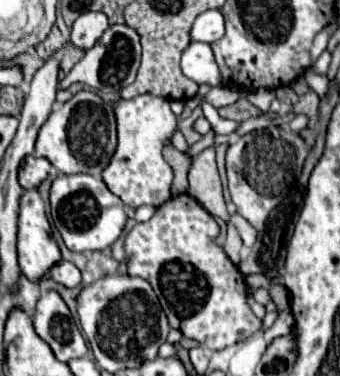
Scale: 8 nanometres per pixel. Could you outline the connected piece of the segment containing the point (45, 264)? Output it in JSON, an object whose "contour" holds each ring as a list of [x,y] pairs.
{"contour":[[[24,190],[20,198],[20,212],[18,212],[18,260],[20,268],[26,278],[38,282],[52,264],[60,262],[60,250],[54,238],[50,238],[50,224],[46,220],[44,202],[38,190]]]}

